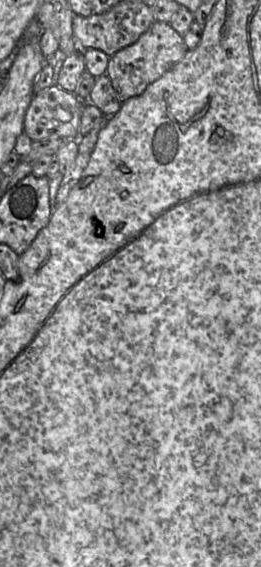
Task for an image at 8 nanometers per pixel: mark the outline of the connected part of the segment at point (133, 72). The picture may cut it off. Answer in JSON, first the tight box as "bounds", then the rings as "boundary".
{"bounds":[106,21,188,103],"boundary":[[[154,21],[138,40],[110,56],[106,75],[121,103],[140,95],[150,84],[183,59],[188,48],[170,23]]]}

